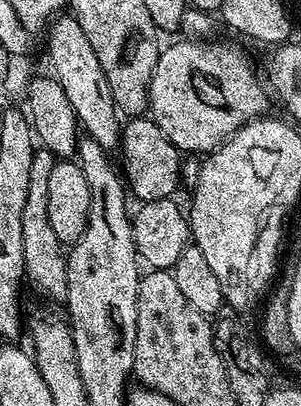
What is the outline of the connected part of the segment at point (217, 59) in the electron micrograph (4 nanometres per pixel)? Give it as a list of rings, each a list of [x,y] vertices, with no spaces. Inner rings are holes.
[[[190,37],[180,40],[172,47],[164,46],[157,57],[149,85],[149,118],[180,153],[210,153],[234,131],[268,114],[269,91],[239,50]]]

